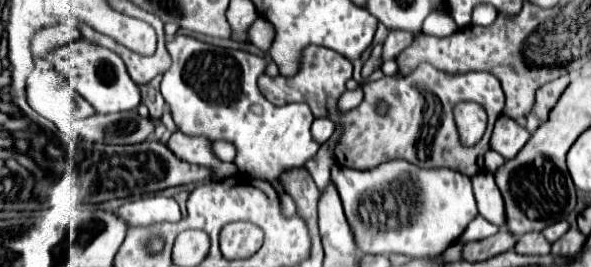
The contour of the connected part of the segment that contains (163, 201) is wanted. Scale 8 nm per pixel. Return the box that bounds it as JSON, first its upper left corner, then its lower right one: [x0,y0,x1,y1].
[117,196,181,226]

